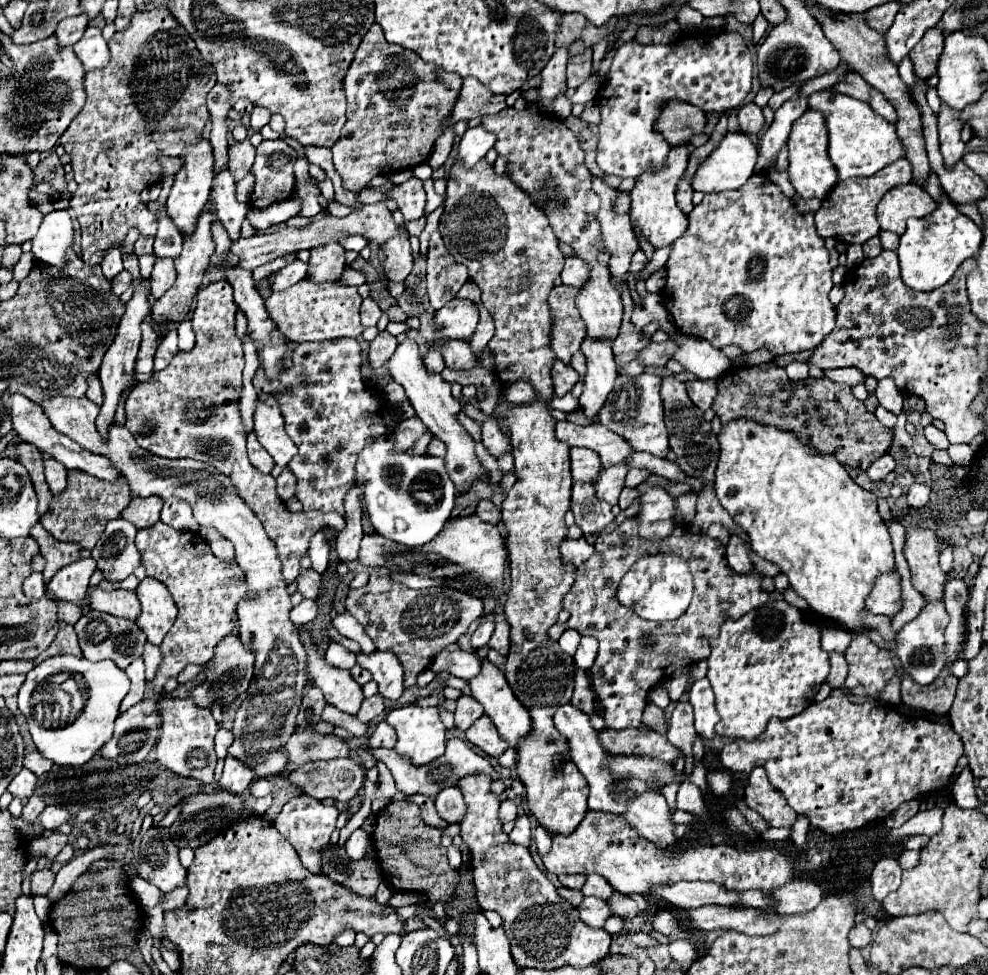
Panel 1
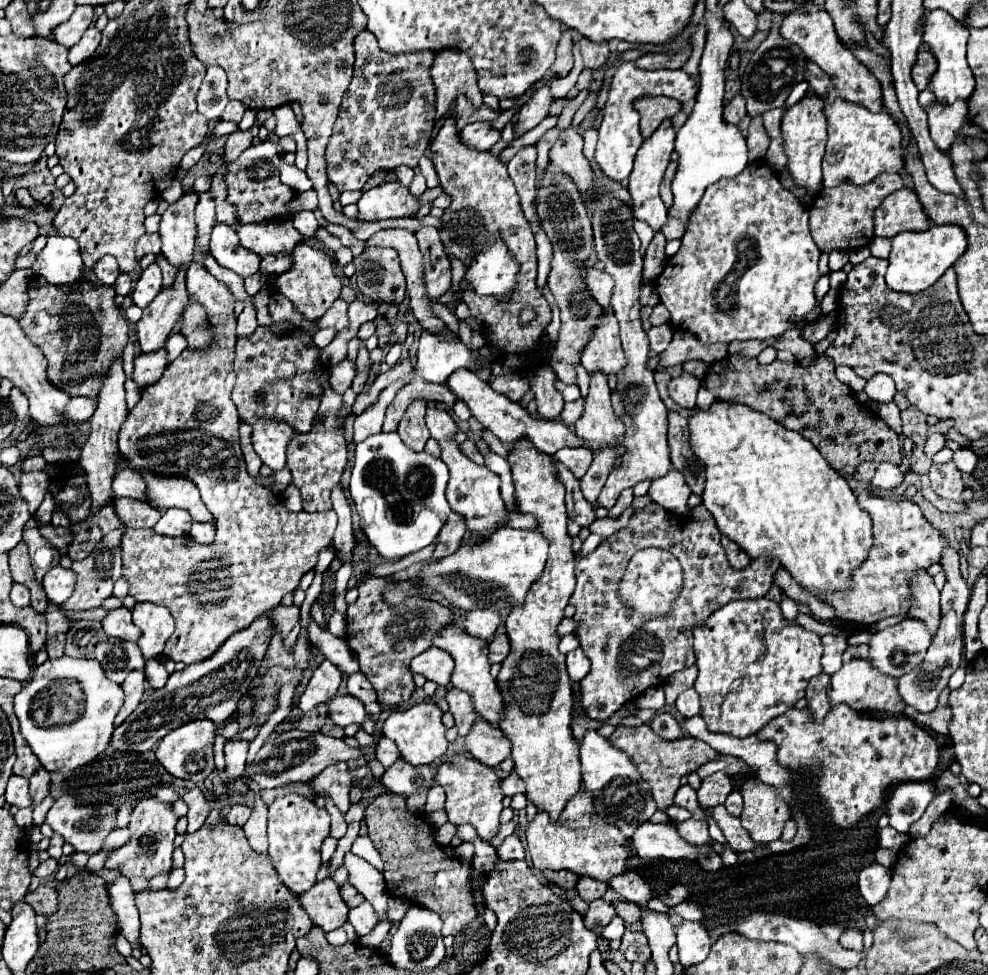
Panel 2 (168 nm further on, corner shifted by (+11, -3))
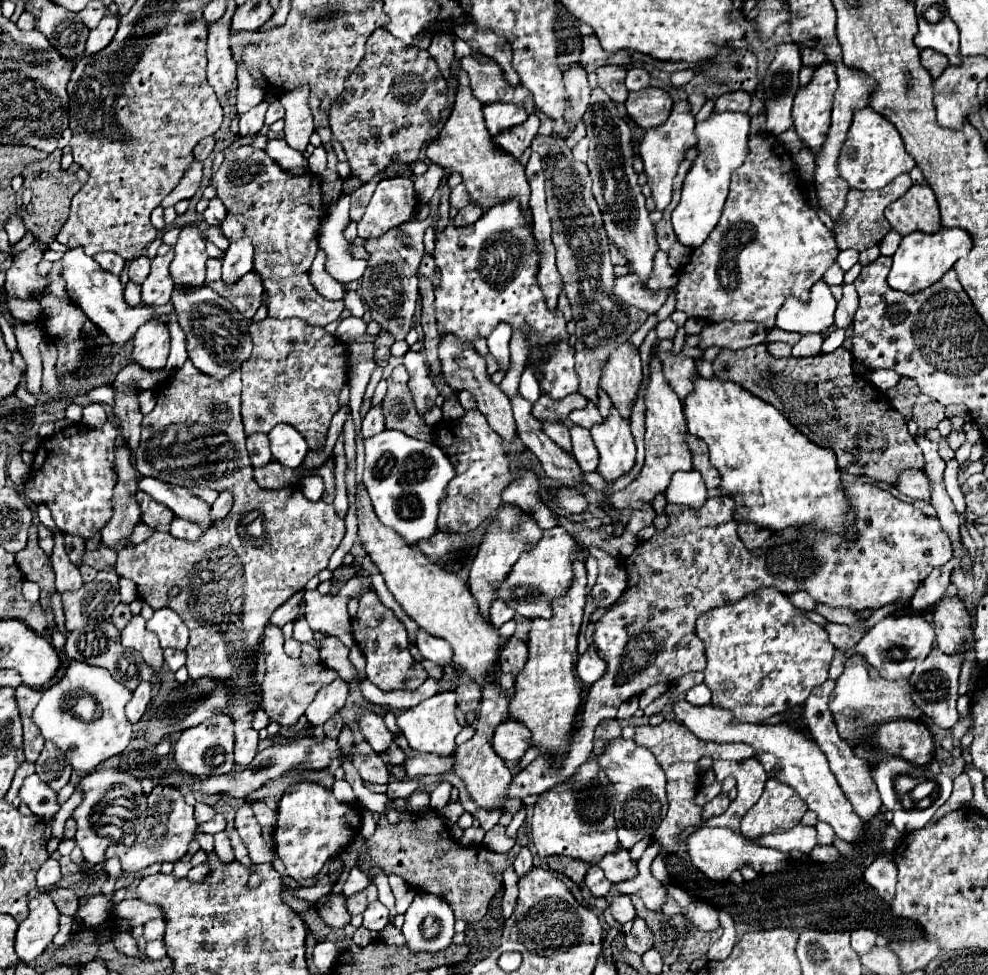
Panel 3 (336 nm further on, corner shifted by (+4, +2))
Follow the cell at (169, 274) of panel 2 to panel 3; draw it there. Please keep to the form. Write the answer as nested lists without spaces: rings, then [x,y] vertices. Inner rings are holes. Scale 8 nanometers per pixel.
[[[175,287],[171,301],[179,315],[179,325],[187,335],[189,359],[201,373],[217,377],[217,381],[221,381],[251,357],[253,343],[249,341],[247,333],[251,321],[245,321],[245,317],[237,313],[237,309],[229,301],[225,301],[225,297],[217,295],[209,287],[197,287],[191,291]]]

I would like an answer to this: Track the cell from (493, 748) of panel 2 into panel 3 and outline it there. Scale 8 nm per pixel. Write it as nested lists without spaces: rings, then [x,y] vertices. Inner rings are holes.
[[[503,721],[493,735],[493,749],[505,761],[519,761],[529,749],[531,731],[519,721]]]

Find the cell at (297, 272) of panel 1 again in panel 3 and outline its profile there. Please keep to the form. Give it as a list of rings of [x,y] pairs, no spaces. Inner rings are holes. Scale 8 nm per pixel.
[[[249,237],[233,241],[223,257],[223,279],[225,285],[233,285],[241,279],[241,275],[253,269],[253,245]]]

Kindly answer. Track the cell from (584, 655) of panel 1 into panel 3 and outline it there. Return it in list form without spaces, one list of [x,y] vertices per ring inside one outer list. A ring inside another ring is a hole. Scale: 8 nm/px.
[[[591,645],[585,655],[579,657],[579,663],[577,663],[577,673],[581,677],[581,681],[585,685],[593,685],[593,681],[599,681],[603,675],[605,675],[605,661],[597,655],[597,649],[595,645]]]

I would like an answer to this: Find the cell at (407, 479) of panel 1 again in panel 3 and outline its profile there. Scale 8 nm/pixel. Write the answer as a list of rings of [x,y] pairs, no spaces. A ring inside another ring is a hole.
[[[383,431],[371,439],[365,439],[363,443],[365,443],[365,453],[367,453],[363,483],[367,485],[367,491],[369,491],[369,497],[379,521],[395,529],[411,545],[417,543],[419,539],[431,537],[437,531],[437,515],[439,515],[439,505],[445,495],[445,487],[455,477],[455,469],[449,457],[435,443],[407,437],[401,431]]]

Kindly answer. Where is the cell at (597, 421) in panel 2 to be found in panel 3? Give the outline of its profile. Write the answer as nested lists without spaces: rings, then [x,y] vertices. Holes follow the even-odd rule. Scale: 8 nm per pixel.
[[[615,407],[609,419],[591,429],[591,437],[601,455],[597,473],[607,483],[617,481],[621,475],[627,475],[633,469],[635,443],[629,429],[629,421],[625,421]]]

